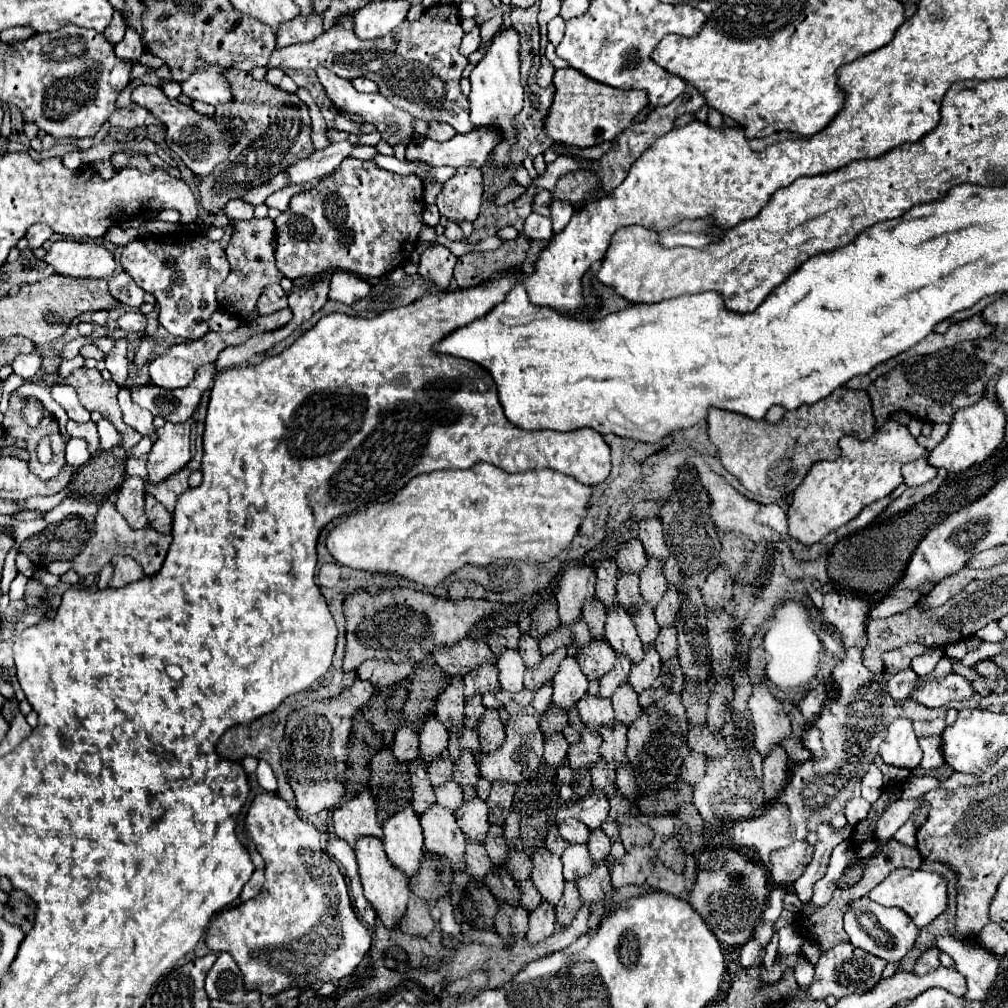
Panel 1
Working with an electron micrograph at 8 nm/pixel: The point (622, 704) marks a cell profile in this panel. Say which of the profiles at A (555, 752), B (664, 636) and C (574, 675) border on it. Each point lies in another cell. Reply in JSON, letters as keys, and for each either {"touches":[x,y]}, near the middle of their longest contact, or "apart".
{"A":"apart","B":"apart","C":"apart"}

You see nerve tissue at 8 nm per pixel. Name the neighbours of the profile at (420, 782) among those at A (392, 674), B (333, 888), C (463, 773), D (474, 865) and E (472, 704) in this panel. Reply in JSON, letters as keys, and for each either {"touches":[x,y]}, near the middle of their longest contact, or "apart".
{"A":"apart","B":"apart","C":"apart","D":"apart","E":"apart"}

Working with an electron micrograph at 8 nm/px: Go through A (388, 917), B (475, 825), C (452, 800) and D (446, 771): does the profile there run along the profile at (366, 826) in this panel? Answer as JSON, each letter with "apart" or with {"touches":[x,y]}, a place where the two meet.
{"A":{"touches":[366,835]},"B":"apart","C":"apart","D":"apart"}

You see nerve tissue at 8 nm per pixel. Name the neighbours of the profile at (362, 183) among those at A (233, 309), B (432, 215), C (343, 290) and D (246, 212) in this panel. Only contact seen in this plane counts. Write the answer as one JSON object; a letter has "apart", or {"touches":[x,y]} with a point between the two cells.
{"A":{"touches":[276,264]},"B":{"touches":[421,214]},"C":{"touches":[351,273]},"D":"apart"}

